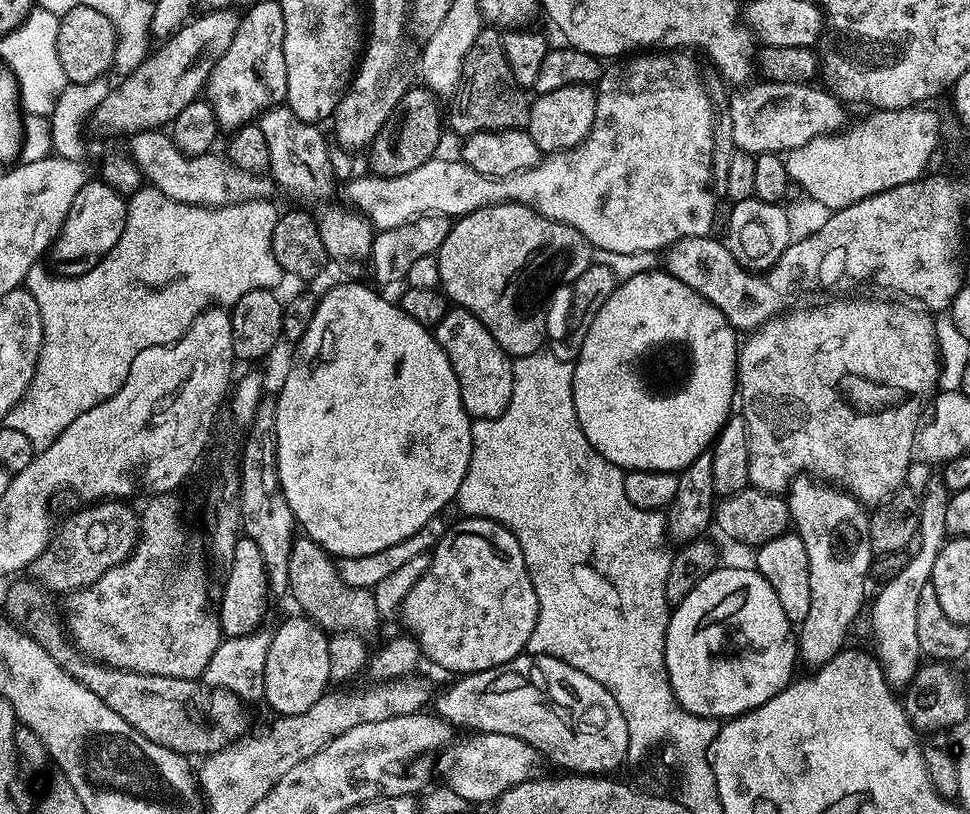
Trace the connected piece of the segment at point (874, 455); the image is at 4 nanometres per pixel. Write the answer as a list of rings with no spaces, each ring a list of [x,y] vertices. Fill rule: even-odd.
[[[836,300],[825,308],[812,308],[809,312],[781,314],[767,320],[751,333],[748,341],[738,348],[738,412],[743,416],[748,431],[748,449],[750,450],[750,474],[748,483],[751,487],[764,492],[783,493],[795,476],[811,474],[826,482],[835,482],[852,493],[861,504],[875,506],[905,483],[908,476],[908,463],[913,463],[913,441],[916,438],[917,425],[922,420],[920,407],[929,403],[937,387],[940,364],[937,357],[933,321],[908,308],[891,308],[888,304],[843,304]]]

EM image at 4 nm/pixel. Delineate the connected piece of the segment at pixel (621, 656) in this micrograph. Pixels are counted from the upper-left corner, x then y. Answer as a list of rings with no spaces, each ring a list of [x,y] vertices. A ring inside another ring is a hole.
[[[541,350],[534,354],[518,356],[512,360],[512,393],[506,410],[498,418],[493,420],[472,420],[472,453],[470,454],[470,466],[466,470],[466,478],[462,478],[462,486],[458,486],[455,507],[460,507],[465,517],[481,516],[487,520],[498,522],[518,538],[518,546],[522,546],[522,558],[526,558],[526,566],[530,574],[530,582],[534,586],[534,594],[538,594],[538,622],[534,626],[534,634],[530,634],[527,651],[534,656],[549,656],[558,658],[574,670],[582,670],[582,674],[590,674],[594,682],[602,682],[602,686],[608,688],[610,699],[616,703],[616,709],[622,714],[624,728],[629,732],[631,739],[648,740],[658,734],[666,741],[666,734],[672,732],[672,737],[667,741],[671,751],[682,752],[684,760],[680,764],[686,764],[688,768],[694,768],[694,782],[698,784],[716,784],[712,773],[712,761],[710,749],[716,729],[715,719],[706,716],[695,716],[684,711],[684,707],[676,702],[672,687],[666,674],[666,662],[664,661],[664,635],[668,629],[668,617],[670,605],[666,598],[666,574],[670,574],[670,562],[673,553],[668,552],[670,543],[669,526],[663,511],[651,512],[642,510],[626,498],[624,489],[625,469],[611,464],[602,454],[598,454],[586,442],[586,434],[582,434],[582,426],[578,422],[578,414],[574,410],[574,394],[572,393],[572,364],[562,362],[562,358],[554,358],[551,350]]]

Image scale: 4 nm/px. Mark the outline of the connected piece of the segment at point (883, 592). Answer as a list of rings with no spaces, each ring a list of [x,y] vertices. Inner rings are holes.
[[[932,470],[925,484],[920,503],[920,526],[916,553],[896,572],[893,580],[888,580],[880,588],[876,601],[872,604],[872,628],[876,631],[875,655],[884,669],[884,677],[893,689],[903,689],[914,678],[922,653],[918,646],[918,597],[922,586],[932,579],[934,558],[942,550],[944,541],[950,534],[946,530],[946,506],[949,505],[951,492],[945,484],[941,471]],[[936,471],[936,472],[934,472]],[[920,542],[920,545],[918,545]]]

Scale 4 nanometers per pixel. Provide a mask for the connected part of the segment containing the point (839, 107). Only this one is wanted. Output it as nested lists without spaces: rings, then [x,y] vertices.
[[[753,83],[747,90],[737,91],[740,93],[729,99],[727,108],[734,126],[734,142],[739,151],[787,154],[798,146],[806,146],[806,142],[815,136],[830,136],[845,127],[845,105],[831,91],[823,92],[812,84],[763,83]]]

